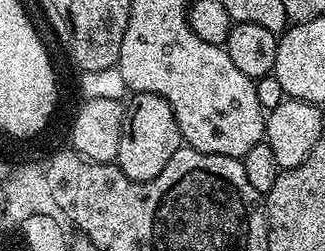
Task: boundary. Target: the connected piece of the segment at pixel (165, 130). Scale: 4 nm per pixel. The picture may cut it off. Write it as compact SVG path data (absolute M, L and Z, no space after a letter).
M140 91L134 98L131 105L129 103L129 114L120 133L117 166L134 183L149 183L165 169L165 165L169 165L169 157L184 146L183 134L179 132L177 117L165 97Z

